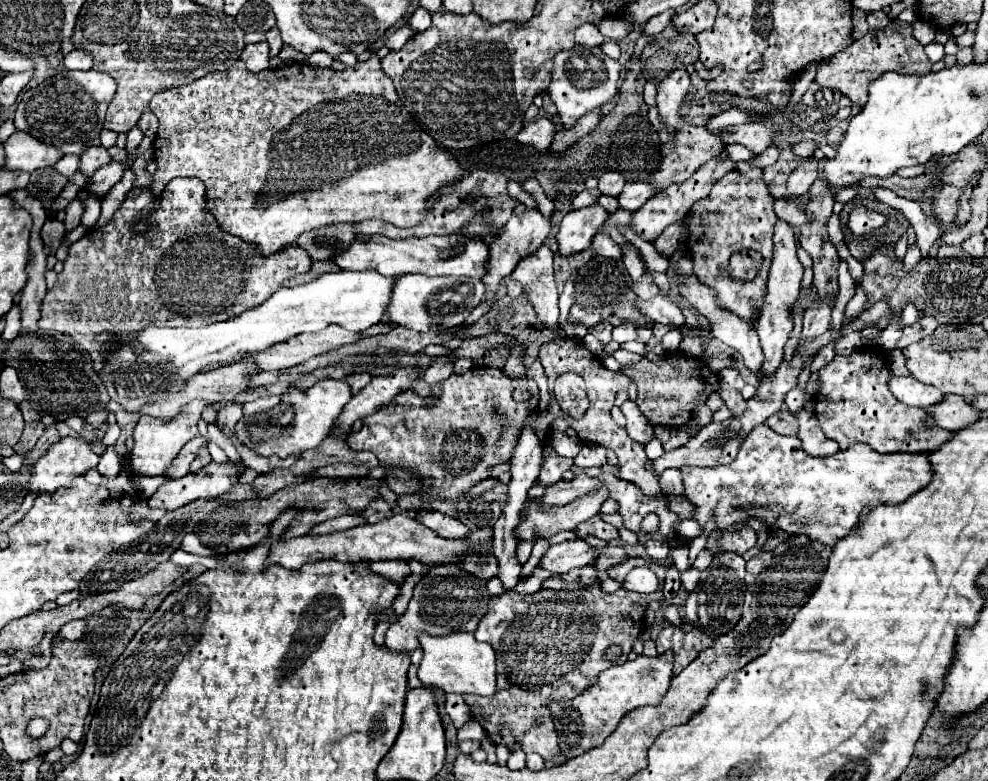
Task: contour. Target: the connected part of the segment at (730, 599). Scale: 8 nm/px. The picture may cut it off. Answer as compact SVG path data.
M718 552L712 558L712 564L706 572L700 572L700 582L698 586L688 594L688 600L684 604L686 620L694 628L702 628L710 638L722 636L734 628L734 624L740 620L742 614L742 604L744 604L744 584L746 576L746 560L736 554L736 552Z

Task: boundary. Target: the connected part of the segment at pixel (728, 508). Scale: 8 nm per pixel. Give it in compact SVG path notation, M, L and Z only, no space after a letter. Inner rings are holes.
M760 424L758 428L754 428L754 432L750 432L750 436L746 436L732 464L718 468L682 468L682 478L686 498L696 504L694 518L700 522L700 526L704 526L704 522L710 518L716 518L720 528L740 520L760 518L768 522L772 530L782 528L788 534L808 534L812 540L834 546L854 528L860 510L868 506L868 502L878 500L900 504L902 500L910 498L920 488L930 484L934 472L928 460L928 452L880 454L866 444L854 444L828 458L812 458L804 452L798 436L782 436L776 434L772 428L768 428L766 424Z

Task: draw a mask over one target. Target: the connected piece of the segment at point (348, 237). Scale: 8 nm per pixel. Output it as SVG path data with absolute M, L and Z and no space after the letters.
M334 224L304 232L296 244L306 248L314 260L328 260L334 252L344 252L356 238L352 224Z

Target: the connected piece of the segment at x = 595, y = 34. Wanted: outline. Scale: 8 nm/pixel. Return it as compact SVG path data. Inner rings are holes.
M582 24L576 32L576 44L587 47L600 46L604 43L605 37L594 24Z

